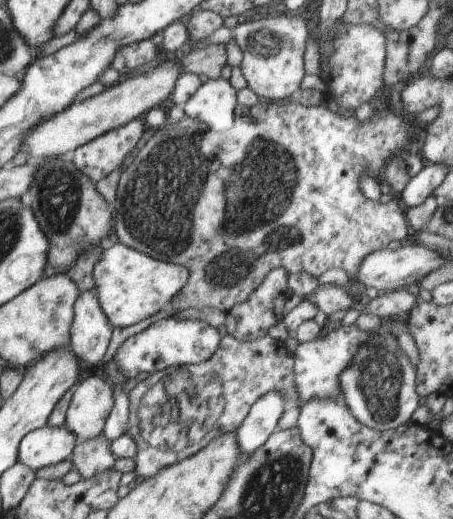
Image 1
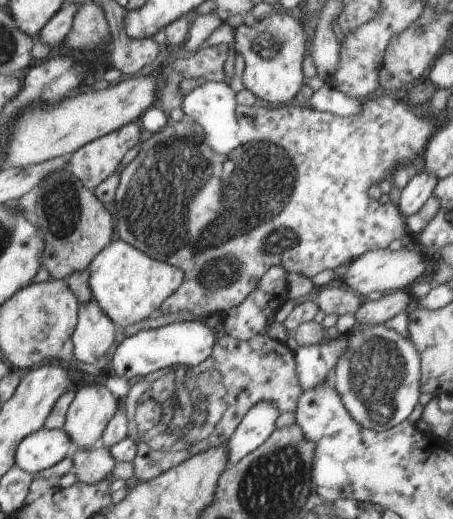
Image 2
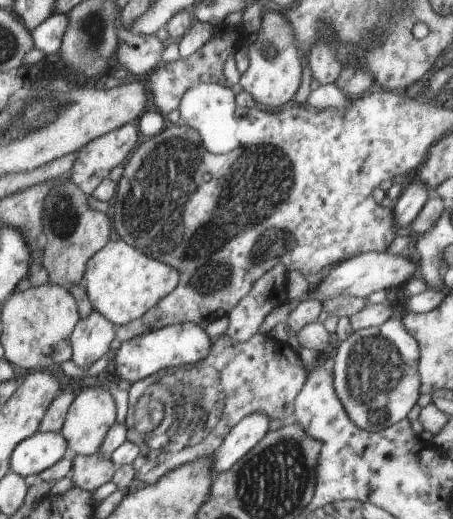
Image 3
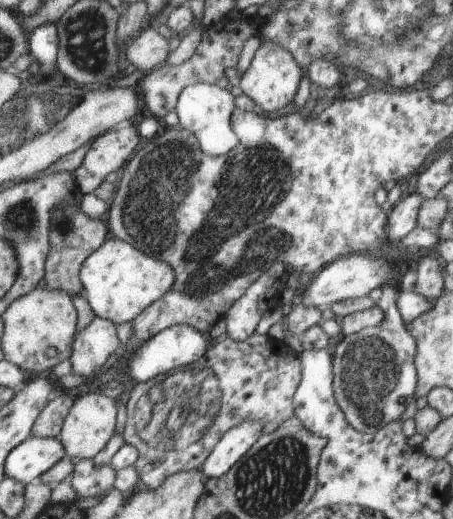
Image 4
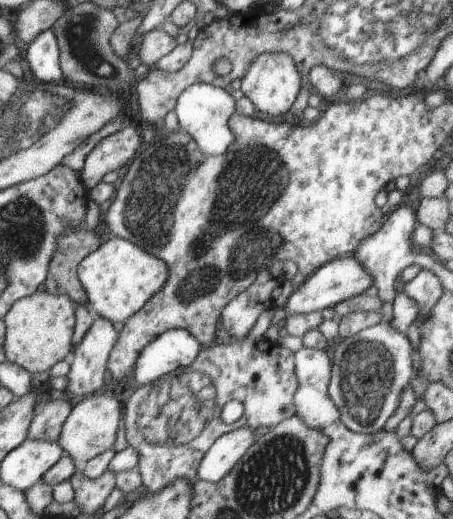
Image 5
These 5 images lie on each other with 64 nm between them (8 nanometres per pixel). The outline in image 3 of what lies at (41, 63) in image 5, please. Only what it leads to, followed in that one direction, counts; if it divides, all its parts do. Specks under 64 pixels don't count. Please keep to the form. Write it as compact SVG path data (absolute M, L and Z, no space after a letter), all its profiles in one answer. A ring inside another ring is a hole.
M54 12L53 16L48 18L44 24L37 26L31 32L35 48L42 50L45 56L50 56L50 54L60 50L61 42L69 23L67 14Z

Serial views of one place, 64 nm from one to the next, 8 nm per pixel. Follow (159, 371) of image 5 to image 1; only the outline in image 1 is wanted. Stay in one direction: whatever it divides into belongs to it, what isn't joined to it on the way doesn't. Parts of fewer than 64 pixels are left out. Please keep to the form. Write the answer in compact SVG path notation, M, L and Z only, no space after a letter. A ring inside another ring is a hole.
M167 318L127 338L116 351L114 361L127 379L136 378L139 383L156 371L173 366L202 364L214 354L220 341L218 329L206 321Z

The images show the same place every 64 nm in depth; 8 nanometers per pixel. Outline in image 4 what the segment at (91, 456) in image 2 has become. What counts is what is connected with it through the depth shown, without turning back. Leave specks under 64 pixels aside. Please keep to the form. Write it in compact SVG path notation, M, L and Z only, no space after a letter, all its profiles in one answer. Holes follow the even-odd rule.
M93 459L74 461L73 472L70 474L73 494L86 498L110 492L115 481L115 471L112 465L98 466Z

